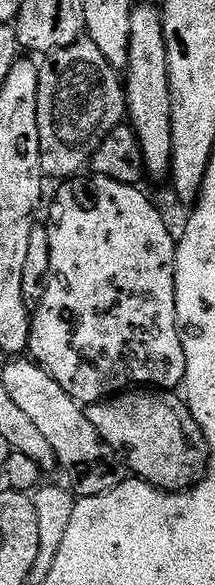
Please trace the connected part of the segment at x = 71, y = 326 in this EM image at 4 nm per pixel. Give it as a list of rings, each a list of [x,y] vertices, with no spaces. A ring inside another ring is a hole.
[[[88,174],[86,177],[76,177],[68,179],[62,184],[63,187],[55,195],[55,204],[51,207],[51,220],[45,223],[47,228],[47,236],[49,237],[49,265],[47,266],[47,282],[43,287],[43,296],[39,302],[39,306],[34,308],[31,316],[31,346],[29,355],[34,362],[38,363],[43,370],[49,373],[49,377],[53,377],[53,381],[57,381],[57,385],[61,385],[61,389],[65,389],[65,393],[69,393],[69,397],[74,399],[80,405],[90,405],[93,403],[101,403],[104,399],[110,399],[120,393],[126,392],[128,389],[158,389],[164,393],[174,392],[176,389],[183,387],[183,378],[185,377],[185,349],[183,342],[179,336],[179,318],[175,312],[175,248],[177,246],[176,236],[171,236],[171,231],[167,228],[167,223],[163,220],[163,215],[147,200],[147,195],[143,191],[138,191],[138,186],[123,183],[119,179],[110,179],[107,175]]]

